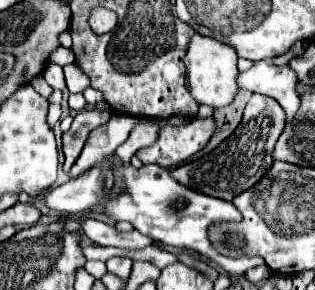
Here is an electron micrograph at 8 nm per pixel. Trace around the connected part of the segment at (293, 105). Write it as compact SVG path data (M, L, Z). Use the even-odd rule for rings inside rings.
M265 60L255 62L247 72L239 74L239 88L275 98L283 106L287 122L293 120L299 108L299 96L295 90L297 82L297 74L289 66L275 66Z

